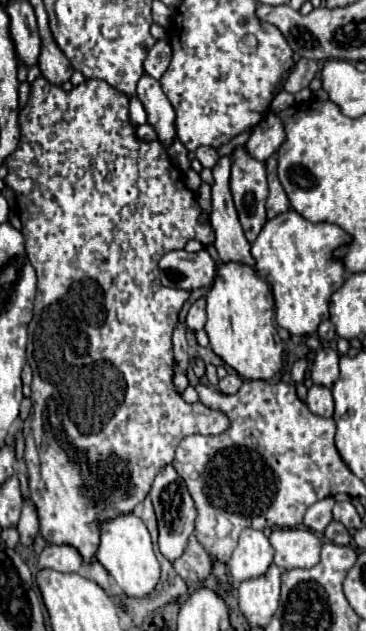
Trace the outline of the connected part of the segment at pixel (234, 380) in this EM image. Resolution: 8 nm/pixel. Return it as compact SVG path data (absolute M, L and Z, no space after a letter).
M228 374L226 378L220 380L218 390L220 390L222 394L236 394L236 392L240 390L240 386L242 386L242 378L240 378L238 374Z

